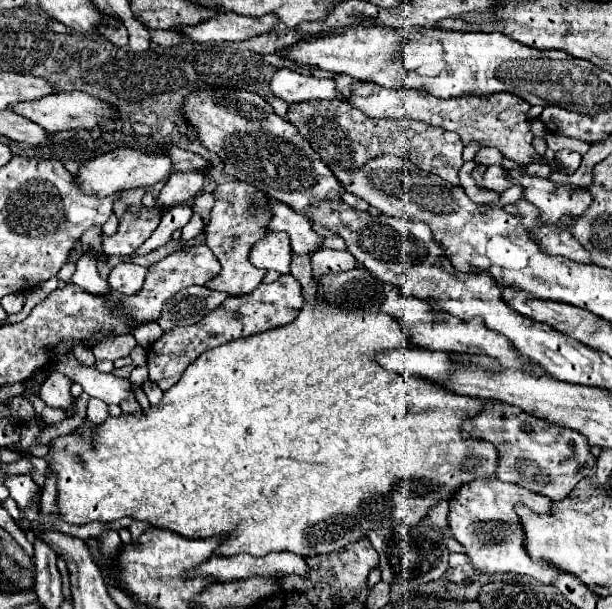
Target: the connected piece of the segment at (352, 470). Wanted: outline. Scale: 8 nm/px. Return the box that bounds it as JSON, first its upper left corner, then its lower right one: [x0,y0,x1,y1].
[46,292,498,556]

